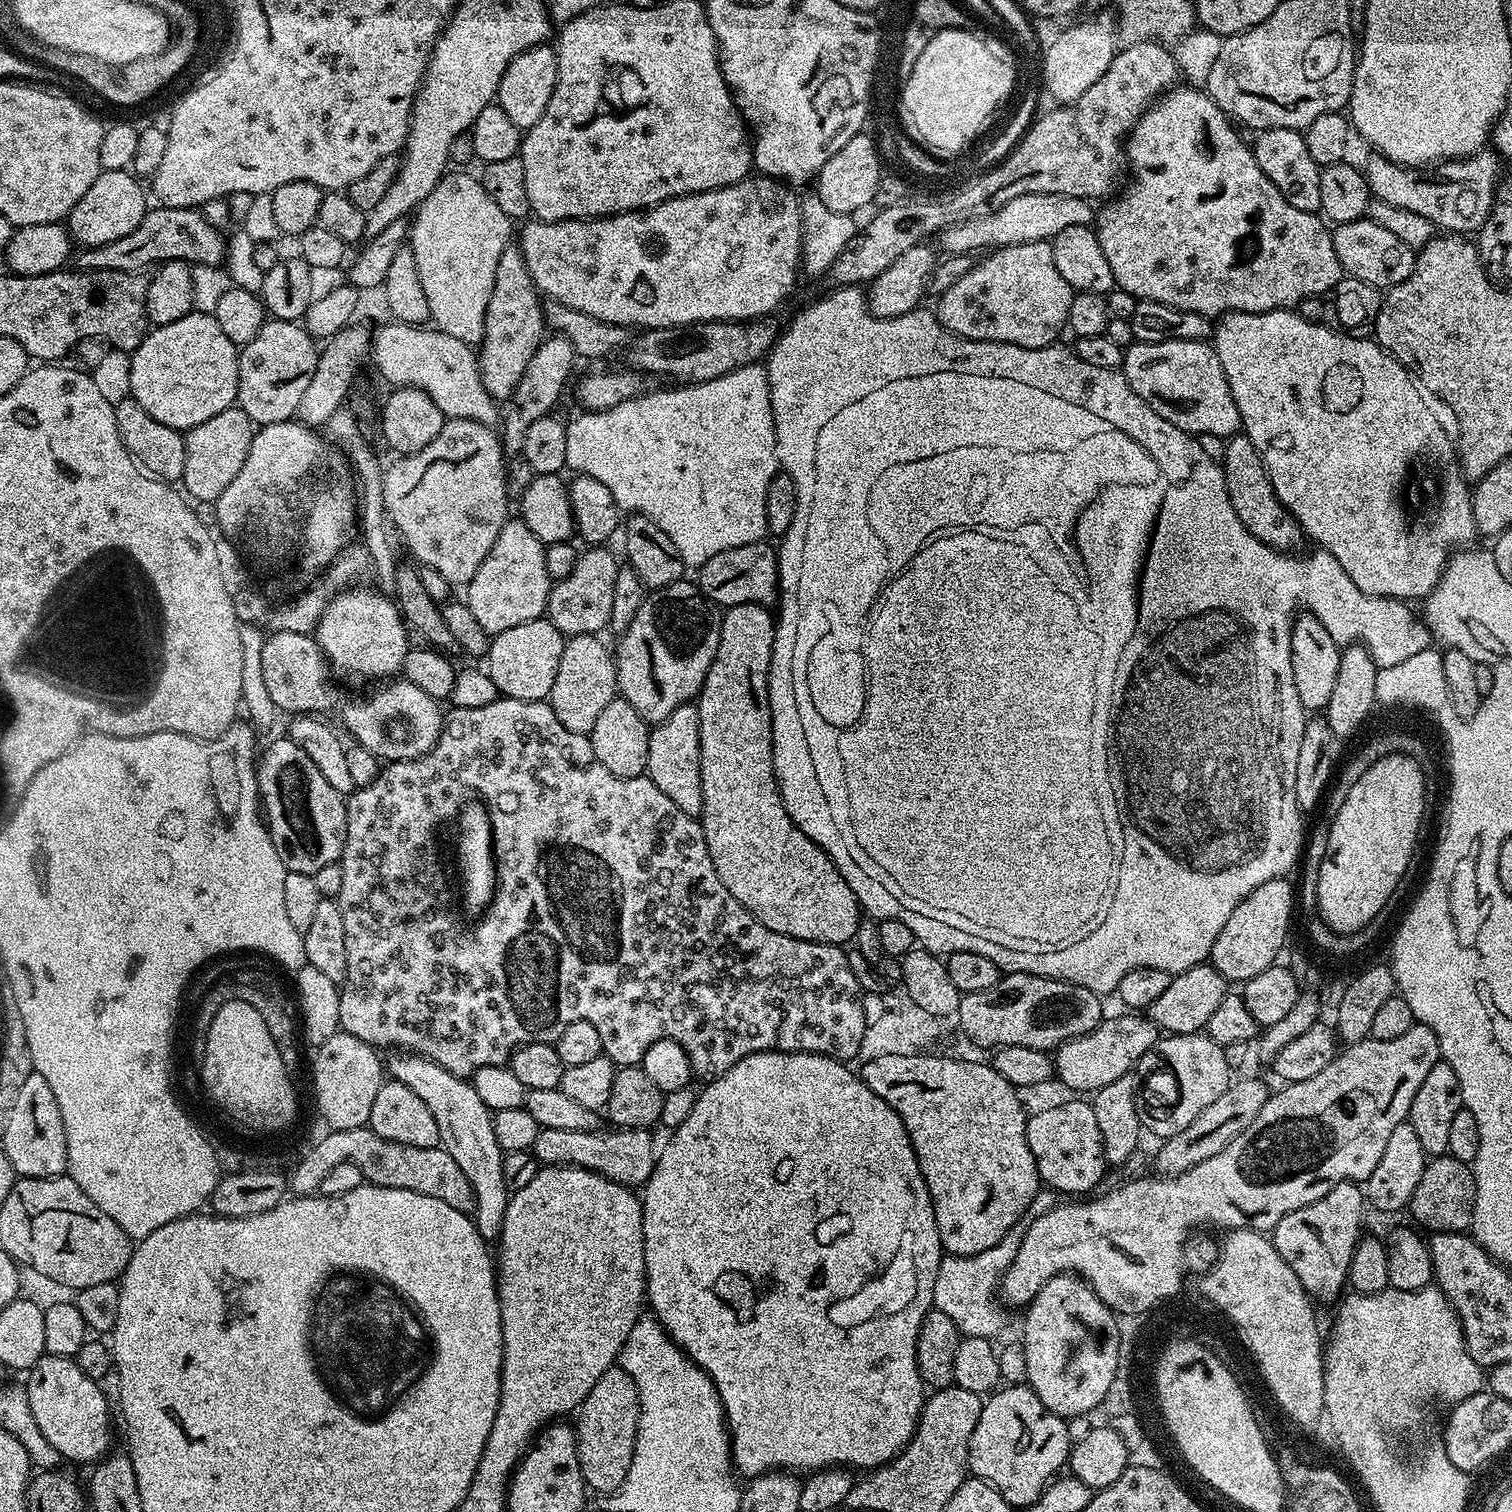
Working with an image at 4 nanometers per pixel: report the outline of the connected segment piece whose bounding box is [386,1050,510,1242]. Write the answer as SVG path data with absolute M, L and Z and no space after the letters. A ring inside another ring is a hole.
M403 1050L397 1051L395 1055L396 1057L390 1062L387 1061L386 1064L391 1079L410 1086L410 1090L414 1090L414 1094L418 1094L418 1098L422 1098L422 1102L426 1102L431 1116L434 1117L434 1123L438 1126L439 1147L444 1148L446 1154L450 1154L450 1158L454 1158L454 1162L458 1162L462 1174L466 1174L466 1182L470 1182L472 1187L474 1202L476 1203L474 1219L478 1234L485 1242L499 1241L502 1218L506 1218L506 1206L510 1193L506 1186L506 1180L502 1178L502 1162L506 1154L498 1146L498 1138L494 1134L494 1126L492 1125L494 1113L492 1109L486 1106L486 1102L482 1102L482 1098L478 1098L474 1086L465 1077L450 1074L448 1070L424 1056Z

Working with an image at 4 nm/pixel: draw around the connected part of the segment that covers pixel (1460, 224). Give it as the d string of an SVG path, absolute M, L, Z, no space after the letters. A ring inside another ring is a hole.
M1481 150L1474 156L1446 160L1424 171L1407 168L1404 164L1387 160L1385 156L1372 154L1362 171L1368 179L1368 188L1373 197L1382 202L1414 211L1445 233L1476 234L1486 222L1492 203L1496 201L1496 186L1502 176L1502 161L1495 151Z

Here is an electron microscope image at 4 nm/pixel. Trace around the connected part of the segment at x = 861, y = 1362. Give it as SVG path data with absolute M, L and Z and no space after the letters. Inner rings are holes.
M770 1051L770 1052L755 1052L755 1053L754 1053L754 1054L750 1054L750 1055L749 1055L749 1056L747 1056L747 1057L746 1057L746 1058L742 1058L742 1059L741 1059L741 1060L739 1060L739 1061L738 1061L738 1062L734 1062L734 1066L730 1066L730 1070L726 1070L726 1071L725 1071L725 1072L724 1072L724 1073L722 1073L722 1074L721 1074L721 1076L716 1076L716 1077L715 1077L715 1078L713 1078L713 1080L710 1080L710 1081L707 1081L707 1083L705 1083L705 1084L704 1084L704 1085L703 1085L703 1086L704 1086L704 1087L705 1087L705 1088L704 1088L704 1089L702 1089L702 1090L701 1090L701 1089L699 1089L699 1091L697 1091L697 1092L696 1092L696 1101L695 1101L695 1102L694 1102L694 1110L690 1110L690 1118L686 1118L686 1122L682 1122L682 1126L678 1126L678 1127L677 1127L677 1128L674 1128L674 1129L671 1129L671 1132L670 1132L670 1135L669 1135L669 1136L672 1136L672 1137L670 1137L670 1138L669 1138L669 1140L668 1140L668 1145L666 1145L666 1146L665 1146L665 1148L663 1148L663 1147L661 1147L661 1148L660 1148L660 1149L659 1149L659 1152L658 1152L658 1155L657 1155L657 1158L656 1158L656 1165L655 1165L655 1166L654 1166L654 1170L653 1170L653 1171L652 1171L652 1173L651 1173L651 1174L650 1174L650 1178L649 1178L649 1179L648 1179L648 1183L647 1183L647 1184L645 1184L645 1185L643 1185L643 1188L642 1188L642 1203L643 1203L643 1206L644 1206L644 1217L643 1217L643 1218L642 1218L642 1234L643 1234L643 1235L644 1235L644 1279L645 1279L645 1281L646 1281L646 1300L647 1300L647 1303L648 1303L648 1304L649 1304L649 1305L650 1305L650 1312L651 1312L651 1315L653 1315L653 1316L655 1316L655 1317L656 1317L656 1319L657 1319L657 1320L659 1320L659 1322L660 1322L660 1325L661 1325L661 1326L663 1326L663 1328L664 1328L664 1331L665 1331L665 1332L667 1332L667 1333L668 1333L668 1336L669 1336L669 1338L670 1338L670 1339L672 1339L672 1341L673 1341L673 1342L674 1342L674 1343L676 1343L676 1344L677 1344L677 1346L679 1346L679 1348L681 1348L681 1349L682 1349L682 1351L683 1351L683 1352L685 1352L685 1354L687 1354L687 1356L689 1356L689 1357L690 1357L690 1359L691 1359L691 1360L692 1360L692 1361L694 1361L694 1362L695 1362L695 1364L696 1364L696 1365L698 1365L698 1366L699 1366L699 1368L701 1368L701 1370L703 1370L703 1371L704 1371L704 1373L705 1373L705 1374L706 1374L706 1375L707 1375L707 1376L708 1376L708 1377L710 1377L710 1378L711 1378L711 1380L712 1380L712 1381L713 1381L713 1382L714 1382L714 1386L715 1386L715 1387L716 1387L716 1389L717 1389L717 1390L718 1390L718 1394L719 1394L719 1395L720 1395L720 1401L721 1401L721 1402L722 1402L722 1406L723 1406L723 1407L724 1407L724 1418L725 1418L725 1421L726 1421L726 1423L727 1423L727 1426L728 1426L728 1431L729 1431L729 1433L730 1433L730 1460L731 1460L731 1463L732 1463L732 1464L733 1464L733 1465L734 1465L734 1468L735 1468L735 1471L736 1471L736 1472L737 1472L737 1473L739 1473L739 1475L740 1475L740 1476L741 1476L741 1477L743 1477L743 1476L742 1476L742 1475L744 1475L744 1478L751 1478L751 1477L754 1477L754 1476L761 1476L761 1474L762 1474L762 1473L763 1473L763 1472L771 1472L771 1471L773 1471L773 1470L791 1470L791 1471L792 1471L792 1472L793 1472L793 1473L796 1473L796 1474L811 1474L811 1473L813 1473L813 1472L818 1472L818 1471L820 1471L820 1469L821 1469L821 1468L834 1468L834 1467L837 1467L837 1466L847 1466L847 1467L848 1467L848 1468L849 1468L849 1469L852 1469L852 1470L857 1470L857 1469L856 1469L856 1468L864 1468L864 1469L860 1469L860 1470L871 1470L871 1469L873 1469L873 1468L880 1468L880 1467L882 1467L882 1466L883 1466L883 1464L888 1464L888 1463L890 1463L890 1462L891 1462L891 1460L893 1460L893 1459L894 1459L894 1457L896 1457L896 1455L897 1455L897 1454L899 1454L899 1453L900 1453L900 1452L901 1452L901 1450L902 1450L902 1449L904 1449L904 1447L906 1447L906 1446L907 1446L907 1445L908 1445L908 1443L909 1443L909 1442L910 1442L910 1441L911 1441L911 1440L912 1440L912 1435L913 1435L913 1434L914 1434L914 1430L915 1430L915 1429L916 1429L916 1423L917 1423L917 1422L918 1422L918 1421L920 1421L920 1411L921 1411L921 1410L923 1410L923 1409L924 1409L924 1402L925 1402L925 1399L926 1399L926 1385L925 1385L925 1382L924 1382L924 1379L922 1379L922 1377L921 1377L921 1376L920 1376L920 1371L919 1371L919 1370L918 1370L918 1362L917 1362L917 1361L916 1361L916 1339L917 1339L917 1338L918 1338L918 1330L922 1330L922 1318L926 1318L926 1314L927 1314L927 1313L928 1313L928 1312L929 1312L929 1311L930 1311L930 1310L931 1310L931 1308L932 1308L932 1295L933 1295L933 1294L934 1294L934 1278L938 1278L938 1266L939 1266L939 1265L940 1265L940 1262L941 1262L941 1259L942 1259L942 1249L941 1249L941 1247L940 1247L940 1235L939 1235L939 1234L938 1234L938 1226L937 1226L937 1225L936 1225L936 1219L935 1219L935 1218L934 1218L934 1206L933 1206L933 1205L932 1205L932 1199L931 1199L931 1198L930 1198L930 1194L929 1194L929 1193L928 1193L928 1187L927 1187L927 1186L926 1186L926 1182L925 1182L925 1181L924 1181L924 1179L923 1179L923 1178L922 1178L922 1174L921 1174L921 1173L920 1173L920 1167L919 1167L919 1166L918 1166L918 1162L917 1162L917 1161L916 1161L916 1155L915 1155L915 1154L914 1154L914 1150L913 1150L913 1149L912 1149L912 1143L911 1143L911 1142L910 1142L910 1138L909 1138L909 1137L908 1137L908 1135L907 1135L907 1134L906 1134L906 1126L902 1126L902 1118L898 1118L898 1114L897 1114L897 1113L896 1113L896 1111L894 1111L894 1110L893 1110L893 1109L892 1109L892 1108L891 1108L891 1106L890 1106L890 1105L888 1105L888 1104L887 1104L887 1103L886 1103L886 1102L882 1102L882 1098L878 1098L878 1094L874 1094L874 1090L870 1090L870 1086L866 1086L866 1082L865 1082L865 1081L864 1081L864 1080L861 1080L861 1079L860 1079L860 1077L859 1077L859 1075L857 1075L857 1073L856 1073L856 1072L855 1072L855 1071L853 1071L853 1069L852 1069L852 1072L851 1072L851 1070L850 1070L850 1069L848 1069L848 1068L851 1068L851 1067L849 1067L849 1065L848 1065L848 1064L847 1064L847 1063L845 1063L845 1061L842 1061L842 1060L835 1060L835 1058L833 1058L833 1057L832 1057L832 1056L819 1056L819 1055L818 1055L818 1054L814 1054L814 1053L813 1053L813 1052L773 1052L773 1051Z

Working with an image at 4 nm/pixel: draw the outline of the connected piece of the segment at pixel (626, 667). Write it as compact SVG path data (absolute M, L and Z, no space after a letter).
M688 578L675 580L670 586L651 589L645 595L642 606L638 606L638 614L630 622L627 630L619 633L617 644L614 644L616 661L616 686L619 695L650 726L661 724L678 706L691 704L699 697L706 682L706 674L714 662L714 654L718 650L720 637L721 609L709 600L695 583Z

